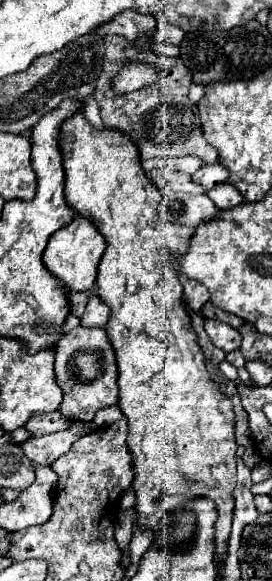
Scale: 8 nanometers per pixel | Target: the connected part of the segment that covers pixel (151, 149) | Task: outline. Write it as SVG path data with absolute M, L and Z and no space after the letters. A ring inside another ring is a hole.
M106 35L104 37L106 53L104 53L104 65L102 73L96 81L94 99L100 105L102 121L108 129L116 129L132 139L132 143L140 151L140 159L154 159L154 157L182 157L182 155L196 155L204 163L212 165L216 163L216 149L212 149L202 133L200 133L200 119L198 119L198 107L190 103L188 89L192 85L192 73L186 69L182 59L172 59L158 55L154 51L146 51L134 45L128 45L128 41L120 35ZM128 61L146 61L158 67L160 79L144 89L132 91L128 95L116 95L112 91L112 77L116 71L128 63Z

